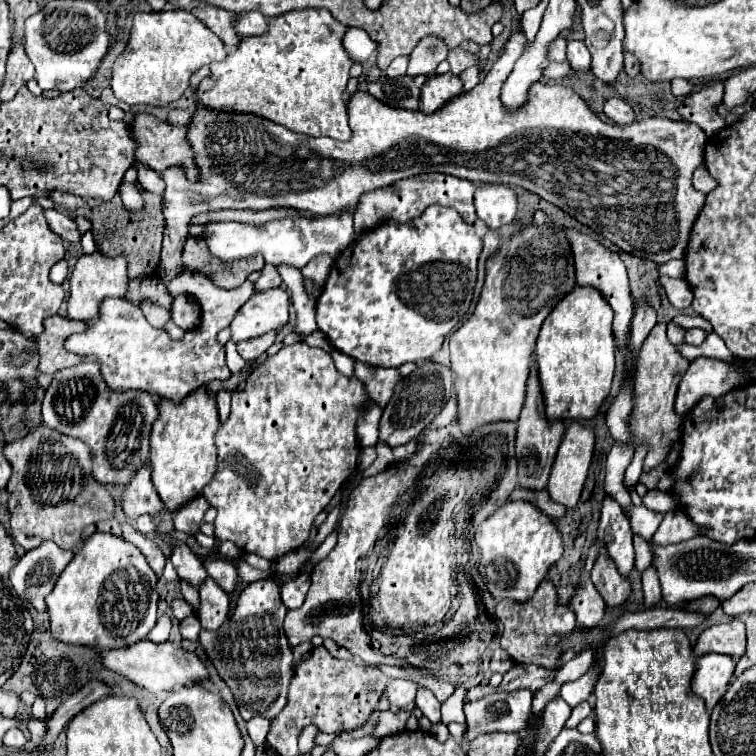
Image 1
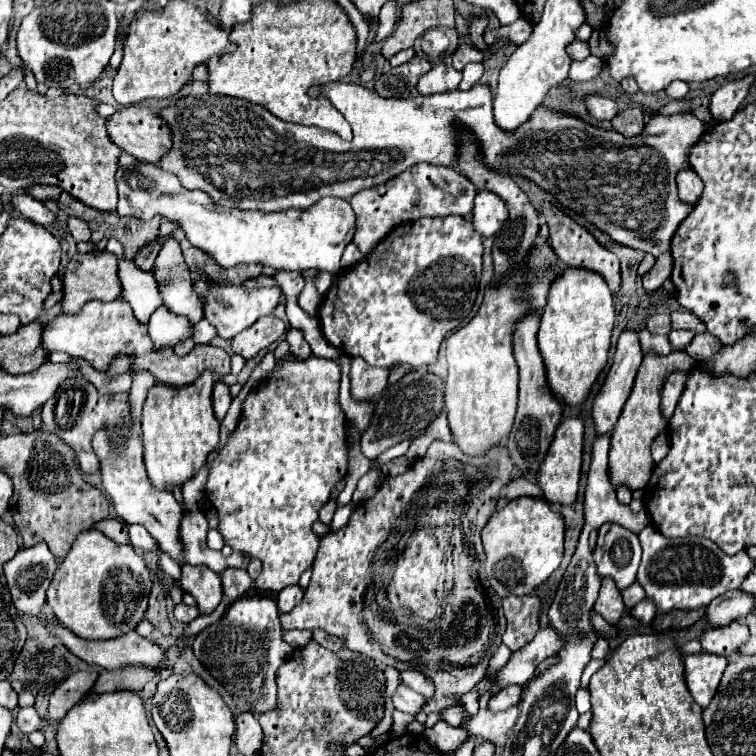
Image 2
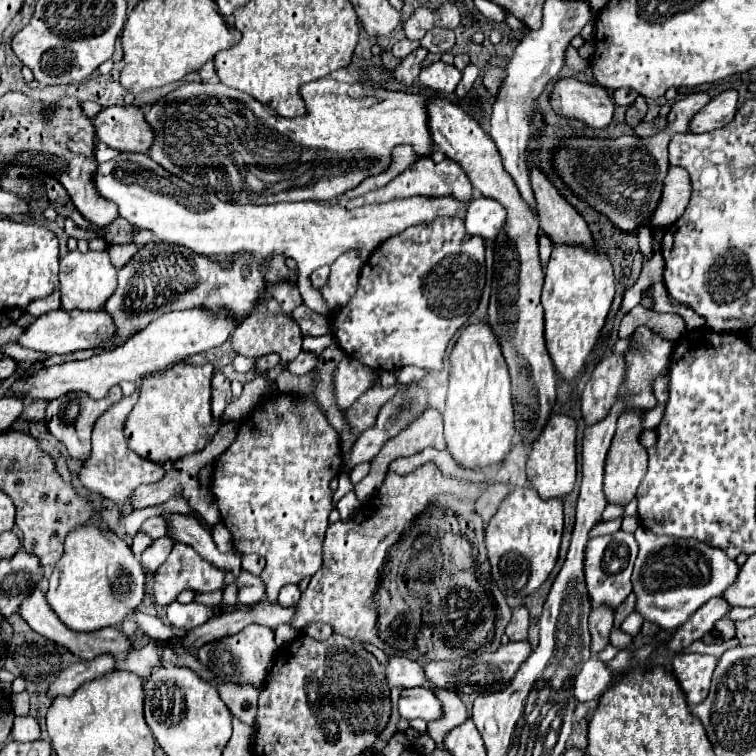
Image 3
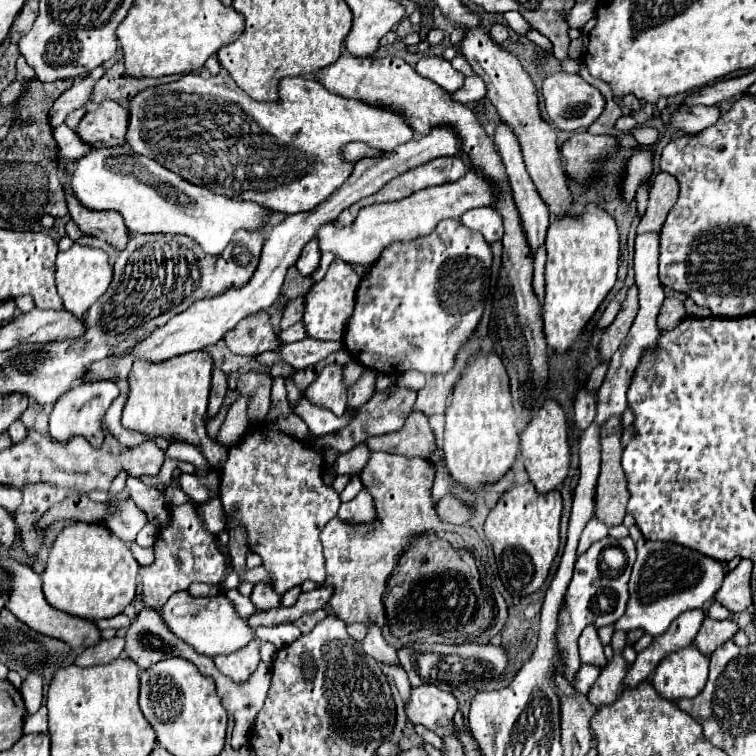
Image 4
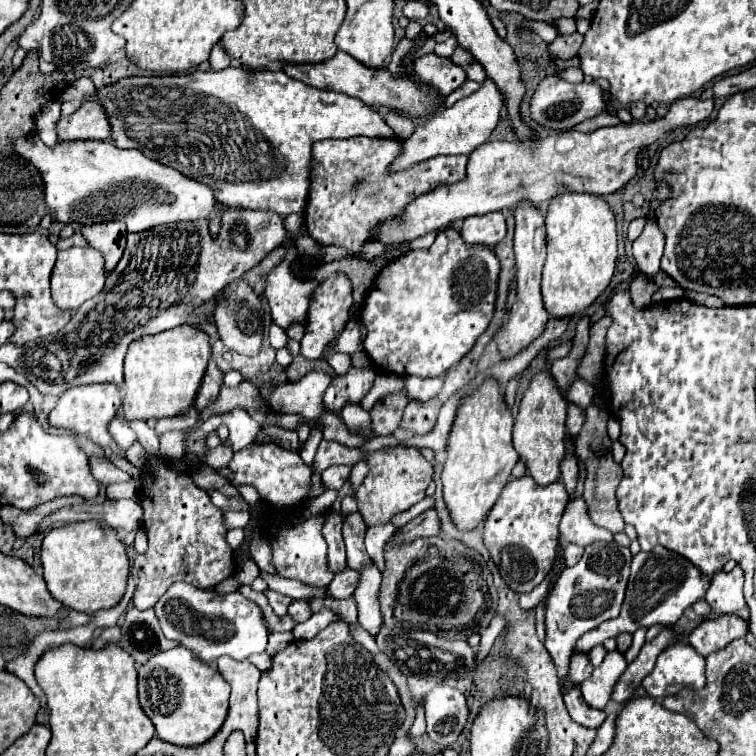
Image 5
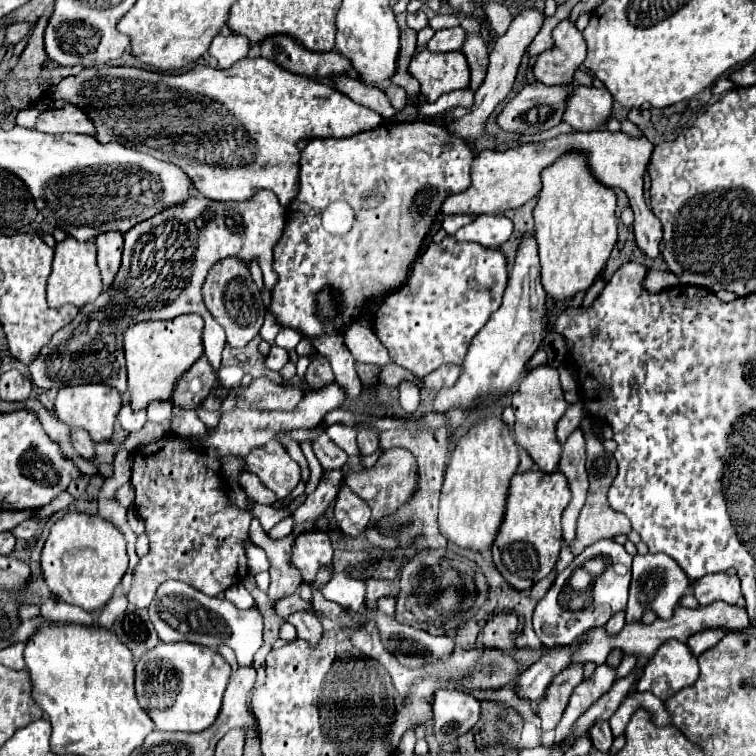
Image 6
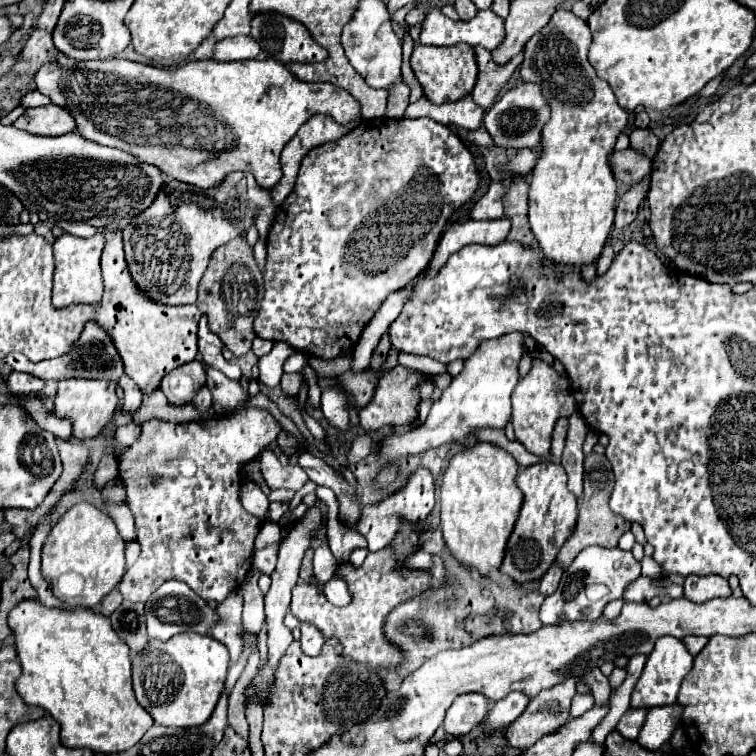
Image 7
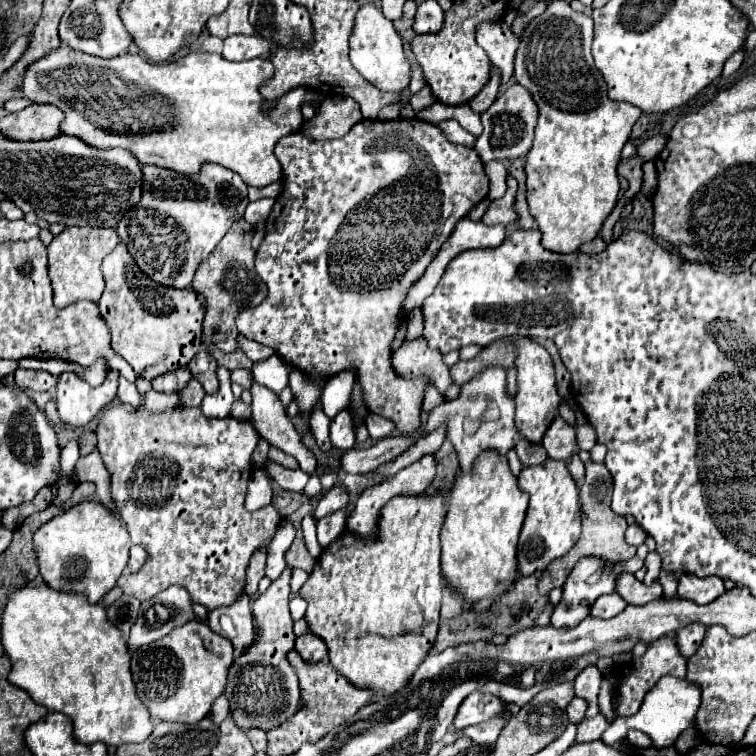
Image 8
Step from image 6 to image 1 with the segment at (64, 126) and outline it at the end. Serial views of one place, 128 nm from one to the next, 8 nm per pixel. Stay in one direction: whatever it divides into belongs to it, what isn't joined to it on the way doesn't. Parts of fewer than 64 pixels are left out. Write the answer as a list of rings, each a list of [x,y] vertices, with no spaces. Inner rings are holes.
[[[136,114],[134,118],[134,138],[138,140],[138,154],[136,154],[136,160],[156,172],[164,172],[168,168],[172,168],[174,164],[180,166],[186,174],[188,180],[196,182],[200,178],[200,168],[196,164],[196,156],[194,156],[194,150],[190,148],[190,142],[188,142],[188,128],[184,126],[174,126],[174,124],[168,124],[168,122],[160,122],[158,118],[150,116],[150,114]]]

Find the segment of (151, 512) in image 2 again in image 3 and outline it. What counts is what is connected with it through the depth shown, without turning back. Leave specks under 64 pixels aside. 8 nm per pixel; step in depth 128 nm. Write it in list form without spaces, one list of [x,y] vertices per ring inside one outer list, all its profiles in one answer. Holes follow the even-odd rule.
[[[140,378],[136,382],[136,392],[124,400],[120,400],[118,404],[110,406],[98,420],[96,420],[96,426],[94,426],[94,432],[92,432],[92,454],[90,458],[82,464],[82,470],[80,470],[80,482],[116,502],[116,506],[122,510],[122,516],[128,516],[134,512],[134,506],[130,502],[130,496],[134,494],[134,490],[142,484],[154,484],[158,482],[162,476],[164,476],[164,468],[158,468],[158,464],[150,464],[150,460],[142,460],[142,456],[138,456],[136,452],[132,452],[126,444],[126,438],[124,438],[124,424],[126,424],[126,418],[128,414],[132,412],[136,400],[138,400],[138,394],[140,394],[140,382],[144,378]]]

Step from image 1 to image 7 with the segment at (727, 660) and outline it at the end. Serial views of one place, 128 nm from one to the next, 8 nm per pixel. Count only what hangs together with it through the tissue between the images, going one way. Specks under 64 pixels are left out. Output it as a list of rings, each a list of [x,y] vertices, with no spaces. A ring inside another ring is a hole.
[[[662,636],[662,640],[656,642],[654,652],[648,656],[648,662],[644,666],[644,672],[632,692],[632,704],[630,706],[670,706],[676,702],[680,684],[684,676],[692,670],[692,656],[682,640],[674,640],[672,636]]]

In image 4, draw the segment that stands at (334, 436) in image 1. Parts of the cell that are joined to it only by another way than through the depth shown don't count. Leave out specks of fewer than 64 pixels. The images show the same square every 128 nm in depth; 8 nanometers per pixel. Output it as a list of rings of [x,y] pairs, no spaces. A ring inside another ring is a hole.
[[[258,426],[258,430],[248,432],[236,446],[228,450],[228,458],[220,468],[220,502],[224,512],[234,522],[244,526],[248,534],[248,548],[260,554],[266,572],[272,576],[272,588],[280,596],[292,586],[300,586],[304,580],[322,584],[326,576],[320,532],[336,516],[340,498],[332,486],[322,482],[322,466],[324,450],[308,446],[280,430]]]

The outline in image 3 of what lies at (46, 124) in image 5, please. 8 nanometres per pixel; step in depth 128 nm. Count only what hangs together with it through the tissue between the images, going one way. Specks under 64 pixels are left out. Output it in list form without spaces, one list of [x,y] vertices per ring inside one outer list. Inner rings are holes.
[[[98,144],[98,148],[96,148],[96,160],[102,164],[102,162],[108,162],[108,160],[112,160],[112,158],[116,158],[120,152],[118,150],[114,150],[114,148],[110,148],[110,146],[106,146],[106,144]]]

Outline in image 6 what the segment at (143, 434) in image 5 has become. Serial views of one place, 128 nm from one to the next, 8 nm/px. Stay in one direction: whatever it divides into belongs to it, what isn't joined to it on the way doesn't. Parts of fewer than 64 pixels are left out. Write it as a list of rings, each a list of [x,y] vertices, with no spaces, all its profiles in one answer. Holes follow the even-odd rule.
[[[124,402],[118,414],[118,422],[126,432],[136,432],[146,424],[146,412],[130,412],[128,402]]]

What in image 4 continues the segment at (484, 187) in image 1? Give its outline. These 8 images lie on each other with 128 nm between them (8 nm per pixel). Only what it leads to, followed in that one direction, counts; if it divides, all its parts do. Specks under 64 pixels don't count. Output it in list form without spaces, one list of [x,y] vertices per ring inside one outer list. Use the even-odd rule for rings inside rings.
[[[492,206],[472,208],[472,210],[468,210],[460,220],[462,220],[462,224],[464,224],[466,228],[480,232],[488,244],[500,240],[502,234],[504,234],[502,216],[500,216],[500,214],[496,212],[496,208],[492,208]]]

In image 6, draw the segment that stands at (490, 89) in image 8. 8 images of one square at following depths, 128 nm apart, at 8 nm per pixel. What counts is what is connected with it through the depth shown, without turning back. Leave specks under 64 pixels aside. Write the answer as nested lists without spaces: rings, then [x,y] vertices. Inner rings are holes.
[[[462,20],[460,24],[466,30],[466,40],[462,44],[462,54],[468,60],[470,66],[470,88],[476,92],[478,86],[484,80],[486,68],[488,68],[488,50],[484,48],[482,36],[480,36],[480,24],[474,20]]]

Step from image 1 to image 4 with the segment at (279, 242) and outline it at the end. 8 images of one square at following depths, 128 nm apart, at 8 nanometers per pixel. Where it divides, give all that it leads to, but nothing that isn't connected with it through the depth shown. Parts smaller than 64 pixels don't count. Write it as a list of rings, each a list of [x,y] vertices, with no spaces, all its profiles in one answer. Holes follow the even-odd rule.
[[[128,144],[92,150],[84,158],[68,162],[68,168],[72,172],[72,188],[74,188],[74,194],[78,196],[78,200],[82,200],[82,204],[86,204],[86,208],[120,212],[126,222],[126,228],[134,234],[186,234],[186,236],[194,238],[206,254],[220,254],[238,230],[256,232],[258,228],[270,226],[270,216],[272,216],[270,208],[254,204],[254,202],[228,200],[226,196],[214,194],[212,190],[208,190],[204,186],[190,184],[184,178],[180,178],[178,174],[160,166],[158,162],[136,154]],[[468,170],[462,180],[456,180],[452,184],[424,188],[398,202],[366,206],[358,212],[356,224],[352,222],[350,226],[336,226],[336,222],[326,222],[324,226],[320,226],[314,238],[318,240],[320,252],[332,252],[336,256],[342,256],[350,264],[370,266],[374,260],[378,260],[380,252],[394,240],[412,240],[414,236],[430,234],[440,220],[460,218],[470,208],[490,206],[490,204],[494,204],[492,186],[484,176],[478,176],[474,170]]]

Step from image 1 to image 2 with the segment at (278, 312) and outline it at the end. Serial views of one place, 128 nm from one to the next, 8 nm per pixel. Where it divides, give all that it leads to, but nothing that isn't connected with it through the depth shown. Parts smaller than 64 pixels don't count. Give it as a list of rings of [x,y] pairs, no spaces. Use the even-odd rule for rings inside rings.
[[[194,274],[192,284],[194,292],[204,300],[204,318],[218,328],[218,336],[224,340],[232,340],[236,334],[250,328],[258,318],[270,316],[282,298],[280,288],[258,288],[246,292],[244,286],[218,286],[202,274]]]

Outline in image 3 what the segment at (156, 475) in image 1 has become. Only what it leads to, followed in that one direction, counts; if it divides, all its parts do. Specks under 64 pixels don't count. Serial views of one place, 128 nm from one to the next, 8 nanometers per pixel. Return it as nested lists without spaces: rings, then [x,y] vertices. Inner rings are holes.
[[[176,364],[164,374],[150,374],[140,386],[140,398],[126,420],[128,446],[142,458],[164,464],[204,450],[216,436],[220,424],[210,410],[210,382],[214,366]]]

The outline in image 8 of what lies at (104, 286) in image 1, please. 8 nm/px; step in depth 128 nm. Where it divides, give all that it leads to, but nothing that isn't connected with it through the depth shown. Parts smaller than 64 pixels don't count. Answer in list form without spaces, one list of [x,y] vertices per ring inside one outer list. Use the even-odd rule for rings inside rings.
[[[66,228],[48,246],[48,272],[54,288],[54,306],[64,308],[78,300],[98,302],[104,292],[102,260],[118,244],[114,228]]]

